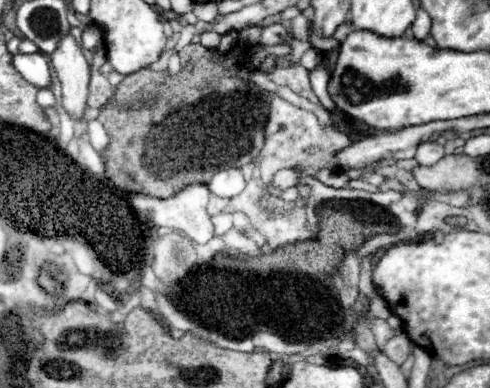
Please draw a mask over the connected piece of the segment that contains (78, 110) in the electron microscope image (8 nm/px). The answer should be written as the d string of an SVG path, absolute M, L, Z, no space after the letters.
M69 34L59 42L51 60L63 88L63 108L73 120L81 120L87 110L91 66Z

